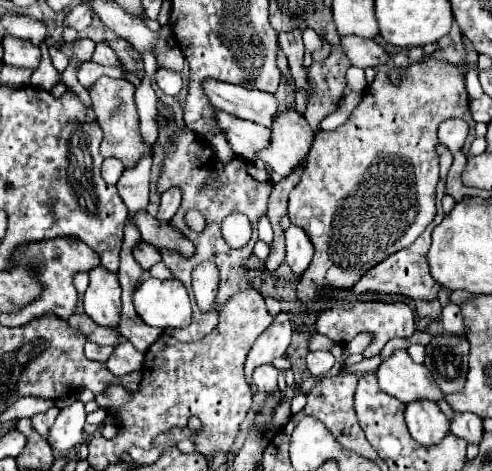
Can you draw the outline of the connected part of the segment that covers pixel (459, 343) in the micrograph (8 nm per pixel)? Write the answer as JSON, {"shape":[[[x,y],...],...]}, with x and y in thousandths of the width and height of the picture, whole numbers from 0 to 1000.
{"shape":[[[888,709],[864,735],[864,777],[876,786],[888,820],[900,837],[941,828],[945,798],[953,786],[953,726],[945,713]]]}

